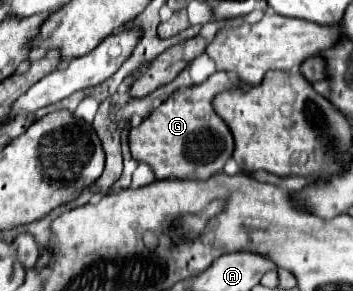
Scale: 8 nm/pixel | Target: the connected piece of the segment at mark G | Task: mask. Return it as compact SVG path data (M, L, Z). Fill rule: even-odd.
M215 72L199 86L189 86L183 92L177 90L167 96L167 102L163 102L159 108L155 108L137 128L129 130L129 150L131 156L137 162L147 162L157 178L179 178L179 180L207 180L213 174L221 172L225 162L233 154L233 136L225 136L225 122L215 114L211 100L215 94L223 90L231 90L241 86L239 80L231 78L227 72Z

